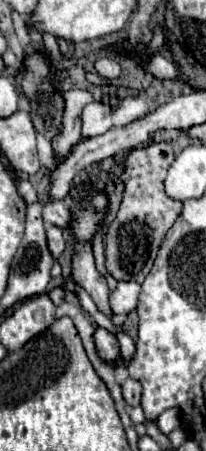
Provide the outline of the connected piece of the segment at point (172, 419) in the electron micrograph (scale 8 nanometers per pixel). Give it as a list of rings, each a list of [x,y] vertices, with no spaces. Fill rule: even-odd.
[[[172,408],[172,410],[166,410],[164,414],[160,414],[160,418],[158,418],[158,428],[160,428],[160,432],[162,434],[170,434],[178,424],[180,424],[180,416],[178,416],[180,412],[176,410],[176,408]]]

